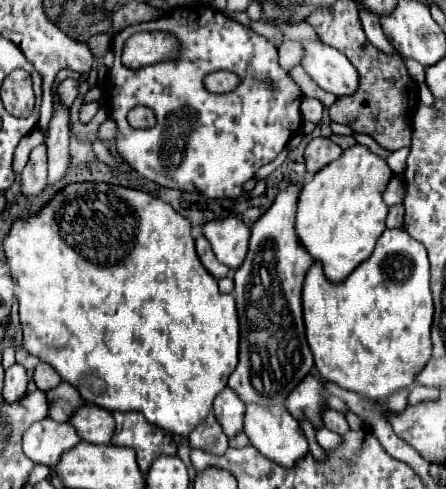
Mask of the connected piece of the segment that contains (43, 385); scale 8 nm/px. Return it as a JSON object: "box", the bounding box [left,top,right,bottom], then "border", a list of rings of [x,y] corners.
{"box":[33,361,61,391],"border":[[[39,361],[39,365],[35,367],[33,379],[37,383],[37,389],[41,389],[41,391],[49,391],[49,389],[53,389],[61,383],[61,377],[57,375],[57,371],[53,367],[49,367],[47,363],[43,363],[43,361]]]}

